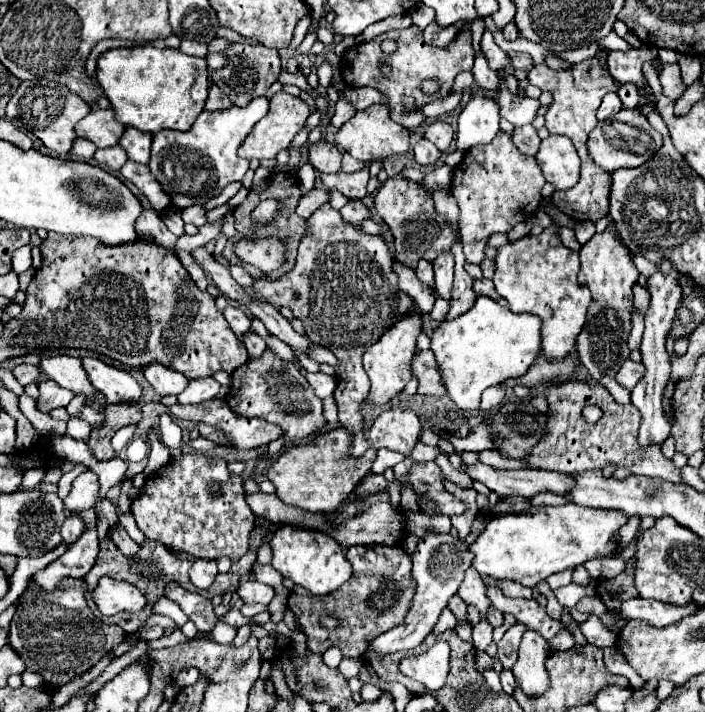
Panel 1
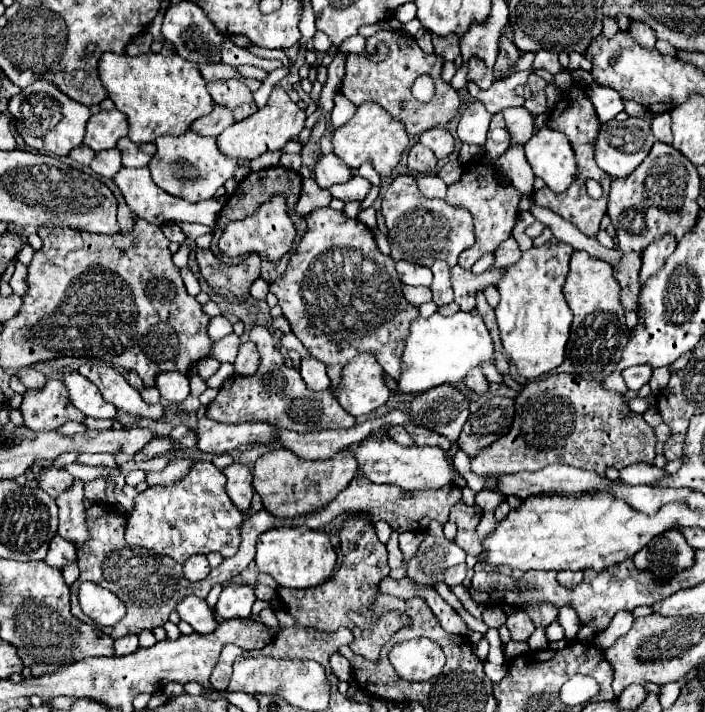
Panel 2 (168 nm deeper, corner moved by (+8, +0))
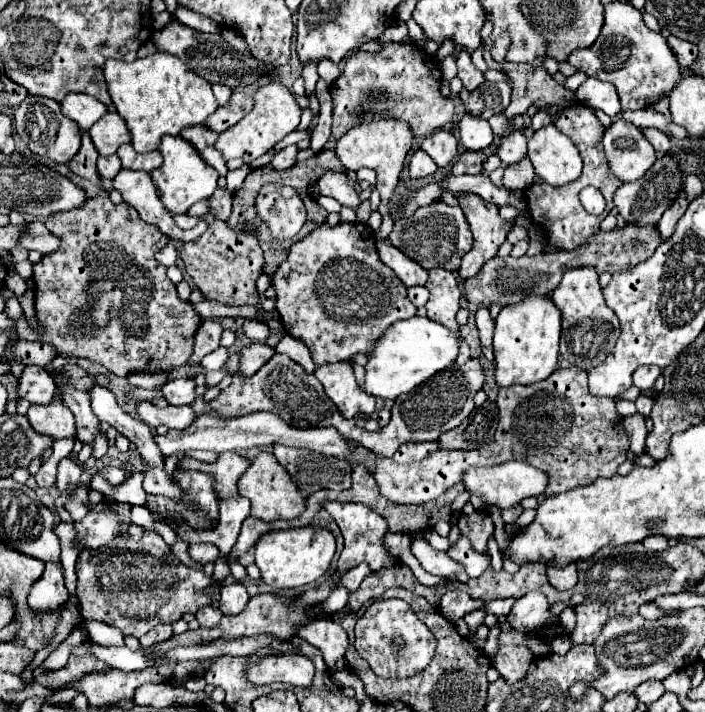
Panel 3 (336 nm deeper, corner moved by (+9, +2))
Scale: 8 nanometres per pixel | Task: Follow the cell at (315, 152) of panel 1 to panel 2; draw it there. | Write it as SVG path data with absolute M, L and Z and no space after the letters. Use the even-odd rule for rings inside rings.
M323 154L321 160L315 164L313 168L315 172L315 182L319 184L319 188L329 190L335 184L343 184L349 182L353 178L351 170L345 166L343 160L339 160L335 154Z

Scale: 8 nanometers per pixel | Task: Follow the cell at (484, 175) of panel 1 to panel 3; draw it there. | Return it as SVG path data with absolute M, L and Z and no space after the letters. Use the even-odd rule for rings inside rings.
M466 192L458 196L458 206L464 210L470 230L474 234L474 244L466 256L462 256L460 278L474 278L484 262L496 256L498 246L506 240L506 234L512 230L512 224L502 220L498 214L498 206L482 200L474 192Z

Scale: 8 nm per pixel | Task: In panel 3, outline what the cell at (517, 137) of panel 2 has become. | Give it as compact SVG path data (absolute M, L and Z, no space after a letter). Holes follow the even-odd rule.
M512 130L508 136L502 136L502 144L498 144L496 156L504 164L520 162L526 156L526 136L522 130Z

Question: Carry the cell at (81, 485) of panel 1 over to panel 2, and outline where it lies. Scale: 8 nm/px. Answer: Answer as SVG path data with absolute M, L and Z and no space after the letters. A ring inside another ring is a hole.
M47 468L41 476L37 476L39 488L45 490L53 498L57 498L63 490L67 490L71 482L73 482L73 476L63 468Z

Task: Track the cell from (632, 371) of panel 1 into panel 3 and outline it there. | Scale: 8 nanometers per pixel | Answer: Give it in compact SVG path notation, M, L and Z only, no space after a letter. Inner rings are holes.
M650 364L650 366L642 366L642 368L636 368L636 370L634 370L634 376L632 376L634 386L640 388L640 390L652 388L652 386L654 386L654 380L658 378L660 372L662 372L662 368L652 366L652 364Z

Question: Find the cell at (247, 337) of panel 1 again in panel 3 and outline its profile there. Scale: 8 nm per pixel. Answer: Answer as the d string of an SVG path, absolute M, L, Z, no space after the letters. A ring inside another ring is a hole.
M250 342L240 350L240 374L244 378L254 376L274 354L274 348L260 342Z

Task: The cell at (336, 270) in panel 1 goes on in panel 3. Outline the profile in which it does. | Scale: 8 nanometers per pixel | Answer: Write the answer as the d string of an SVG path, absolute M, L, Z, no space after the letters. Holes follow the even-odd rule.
M320 224L302 242L292 244L288 258L272 278L272 286L276 290L276 310L284 322L284 330L308 346L318 366L352 360L356 354L370 354L378 336L382 336L390 324L416 314L416 306L406 296L406 286L378 258L374 230L364 224Z

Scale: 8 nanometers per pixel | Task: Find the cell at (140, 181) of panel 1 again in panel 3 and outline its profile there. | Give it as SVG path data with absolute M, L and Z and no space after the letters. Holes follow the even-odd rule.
M122 168L118 172L118 176L114 176L114 180L112 180L112 188L116 188L122 194L126 204L130 204L138 210L138 214L144 222L158 226L170 238L188 242L188 240L198 238L208 226L208 222L202 220L198 224L198 228L180 230L174 222L174 214L164 208L164 204L158 196L158 190L154 188L148 172L130 172L130 170Z

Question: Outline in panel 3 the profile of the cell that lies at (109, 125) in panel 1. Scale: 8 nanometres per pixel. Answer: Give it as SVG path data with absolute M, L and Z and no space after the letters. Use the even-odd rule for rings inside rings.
M106 112L88 132L90 132L90 138L92 138L98 154L102 154L102 156L116 154L116 150L122 144L130 142L128 126L122 120L122 116L116 112Z

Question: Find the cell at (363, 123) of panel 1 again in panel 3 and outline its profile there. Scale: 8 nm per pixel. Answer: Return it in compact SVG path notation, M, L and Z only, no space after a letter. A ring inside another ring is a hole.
M382 118L372 122L358 122L354 128L350 128L336 144L336 156L344 164L346 170L360 170L360 168L372 168L378 174L376 190L380 192L380 214L383 217L382 225L376 232L378 241L385 241L393 229L394 222L390 217L388 200L400 180L400 172L404 166L404 158L408 150L412 148L412 132L410 126L398 118Z

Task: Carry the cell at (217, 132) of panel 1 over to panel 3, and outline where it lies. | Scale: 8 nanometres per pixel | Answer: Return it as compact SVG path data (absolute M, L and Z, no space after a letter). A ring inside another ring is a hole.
M164 136L160 142L160 152L164 156L164 162L152 172L152 182L168 210L174 214L184 214L192 204L214 194L220 174L214 172L214 168L210 168L210 164L206 164L198 152L194 152L194 146L188 140L182 140L182 136Z

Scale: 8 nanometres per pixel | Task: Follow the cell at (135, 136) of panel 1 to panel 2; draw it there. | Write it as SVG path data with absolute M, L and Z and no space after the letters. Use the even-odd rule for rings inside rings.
M121 138L117 148L123 154L123 166L125 168L143 168L151 162L151 158L155 156L155 146L153 144L143 144L143 146L135 146L129 138Z

